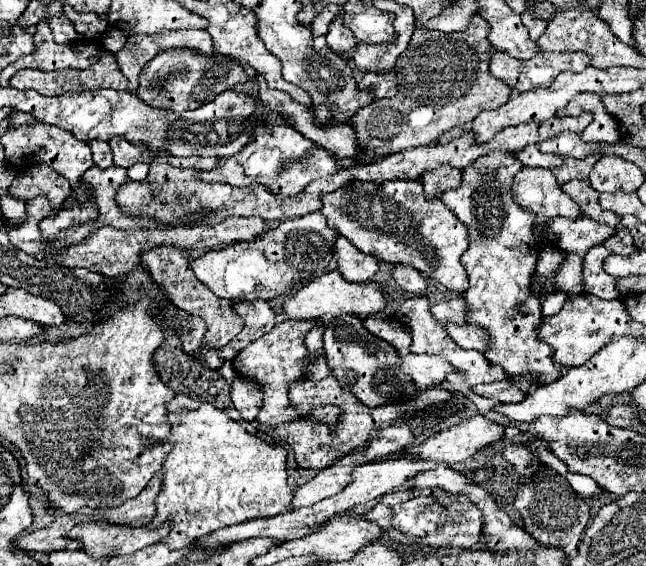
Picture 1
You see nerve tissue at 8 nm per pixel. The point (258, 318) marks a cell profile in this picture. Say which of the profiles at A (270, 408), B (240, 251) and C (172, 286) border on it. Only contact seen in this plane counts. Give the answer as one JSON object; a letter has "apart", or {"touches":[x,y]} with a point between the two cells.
{"A":{"touches":[255,340]},"B":{"touches":[252,301]},"C":{"touches":[241,329]}}

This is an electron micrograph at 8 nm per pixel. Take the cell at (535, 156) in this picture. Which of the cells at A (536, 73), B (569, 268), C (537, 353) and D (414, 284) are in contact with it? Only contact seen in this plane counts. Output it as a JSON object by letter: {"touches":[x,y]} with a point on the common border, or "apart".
{"A":"apart","B":"apart","C":{"touches":[517,159]},"D":"apart"}

